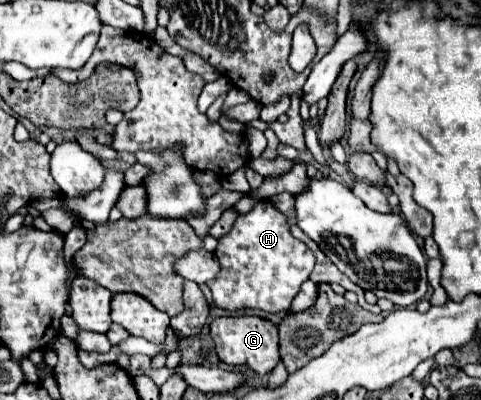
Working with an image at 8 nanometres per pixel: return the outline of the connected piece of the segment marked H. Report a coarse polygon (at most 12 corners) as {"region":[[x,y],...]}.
{"region":[[257,201],[215,255],[215,305],[287,311],[315,267]]}

